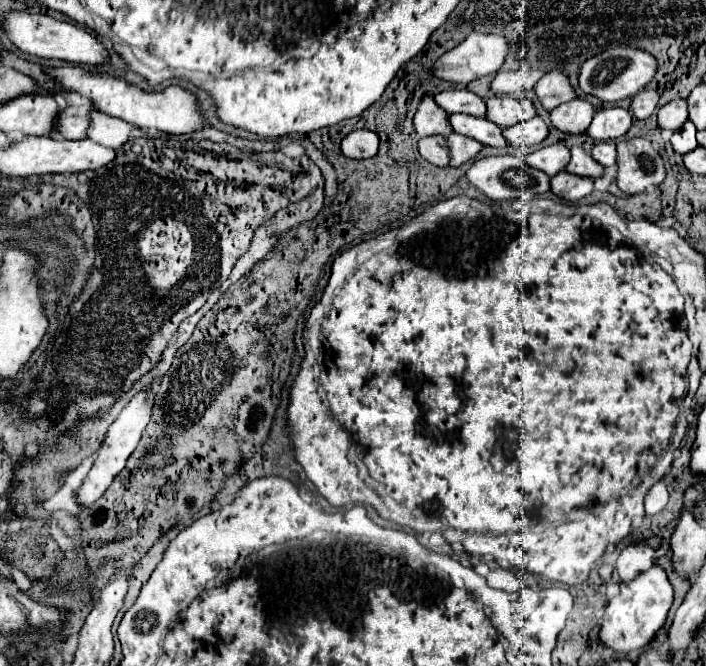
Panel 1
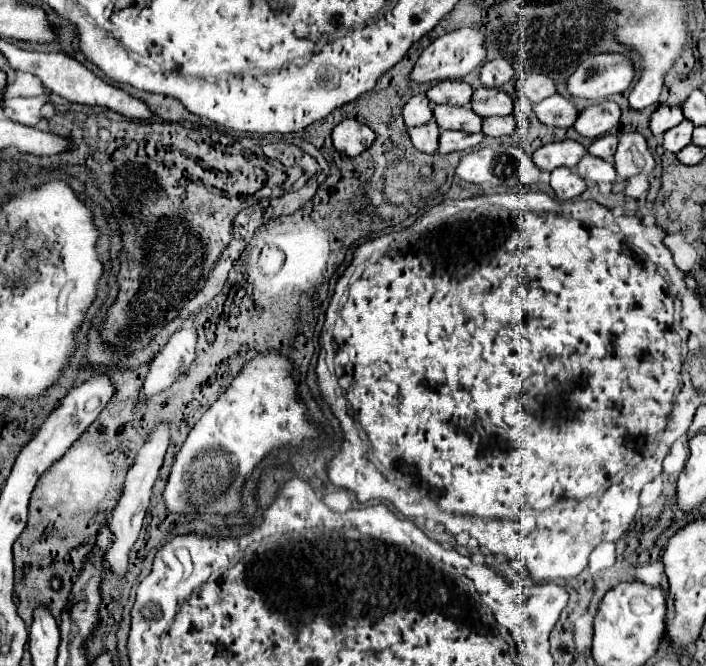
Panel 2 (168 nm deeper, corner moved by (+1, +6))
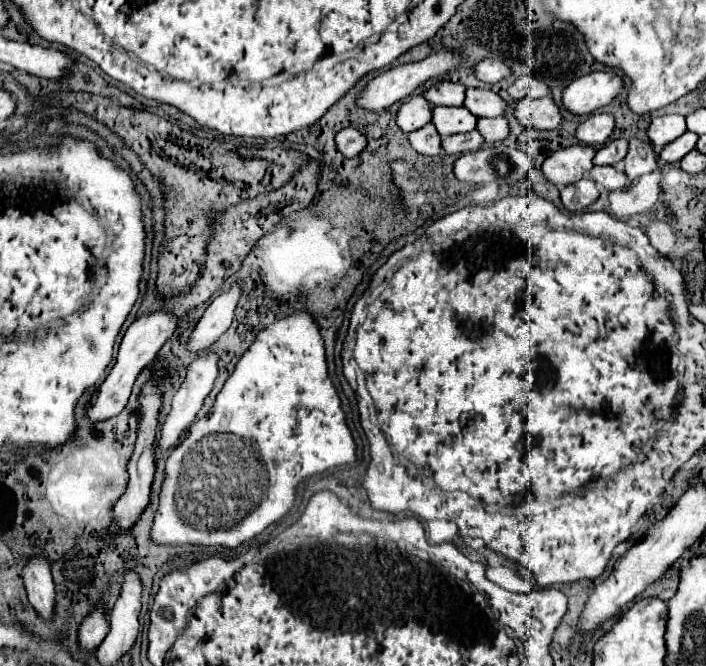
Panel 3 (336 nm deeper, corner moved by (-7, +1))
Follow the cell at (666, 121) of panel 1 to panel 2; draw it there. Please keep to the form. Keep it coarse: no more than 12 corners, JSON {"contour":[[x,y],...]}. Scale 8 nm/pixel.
{"contour":[[660,105],[650,117],[650,131],[662,135],[684,121],[680,107]]}

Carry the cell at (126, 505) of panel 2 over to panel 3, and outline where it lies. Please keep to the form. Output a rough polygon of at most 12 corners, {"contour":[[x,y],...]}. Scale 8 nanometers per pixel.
{"contour":[[206,352],[188,366],[156,444],[154,462],[190,428],[218,374]]}

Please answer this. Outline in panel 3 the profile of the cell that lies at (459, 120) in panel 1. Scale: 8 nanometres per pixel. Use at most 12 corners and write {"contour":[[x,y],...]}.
{"contour":[[434,108],[442,138],[472,132],[478,118],[462,108]]}

